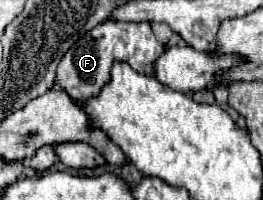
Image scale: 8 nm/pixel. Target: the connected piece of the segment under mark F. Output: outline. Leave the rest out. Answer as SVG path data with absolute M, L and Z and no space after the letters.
M107 20L103 24L97 24L85 40L73 44L67 54L61 58L57 66L57 82L63 86L63 90L73 100L85 100L89 96L95 96L101 86L109 82L109 70L115 60L127 62L135 72L151 76L153 74L153 62L163 52L163 44L157 42L149 22L117 22Z

